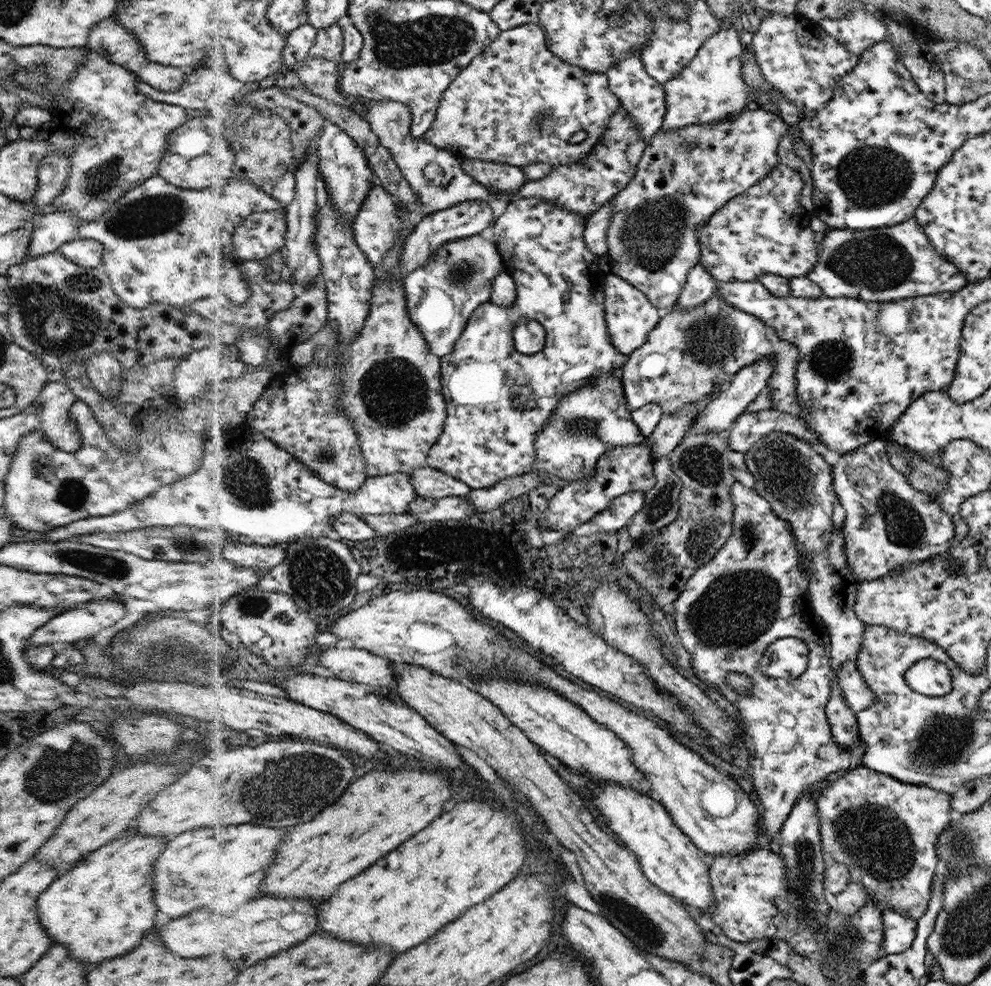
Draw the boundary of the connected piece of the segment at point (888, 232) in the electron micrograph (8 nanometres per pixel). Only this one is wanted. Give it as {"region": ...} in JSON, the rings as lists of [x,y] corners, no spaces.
{"region":[[[912,216],[899,225],[879,229],[828,229],[821,242],[819,261],[807,277],[820,285],[829,298],[856,298],[864,302],[894,302],[948,292],[957,292],[967,285],[966,273],[932,245],[919,219]]]}

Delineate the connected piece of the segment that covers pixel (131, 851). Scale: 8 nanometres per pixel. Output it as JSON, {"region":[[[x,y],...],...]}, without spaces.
{"region":[[[131,829],[123,838],[118,838],[104,844],[85,856],[72,870],[58,877],[38,899],[38,918],[44,932],[52,938],[52,942],[66,946],[78,962],[84,962],[90,967],[116,956],[124,956],[132,952],[144,934],[154,928],[156,920],[156,904],[152,902],[152,886],[154,872],[152,863],[158,854],[164,850],[162,836],[148,836]]]}

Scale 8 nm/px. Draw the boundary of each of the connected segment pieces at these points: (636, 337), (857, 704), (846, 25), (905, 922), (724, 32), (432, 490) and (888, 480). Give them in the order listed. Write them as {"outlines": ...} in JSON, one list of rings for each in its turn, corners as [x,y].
{"outlines":[[[[608,273],[608,327],[612,330],[612,342],[624,350],[624,355],[630,355],[634,350],[640,348],[648,338],[655,325],[668,312],[666,309],[656,309],[634,286],[628,284],[623,278]]],[[[844,662],[843,666],[840,666],[840,670],[836,670],[836,678],[831,682],[834,681],[838,681],[836,685],[840,685],[840,689],[843,690],[848,709],[852,709],[857,713],[876,702],[876,693],[870,689],[868,683],[864,683],[864,677],[858,671],[856,663]]],[[[871,7],[850,10],[842,20],[824,18],[819,25],[858,56],[872,44],[891,38],[886,24],[882,22],[882,18],[875,18],[875,10]]],[[[886,908],[882,910],[882,918],[886,954],[900,954],[908,950],[917,935],[917,922]]],[[[732,23],[721,25],[721,29],[704,42],[683,72],[662,84],[666,96],[666,112],[660,129],[670,131],[687,128],[688,125],[712,124],[714,121],[738,115],[744,104],[748,104],[750,88],[744,82],[741,65],[745,47],[740,39],[740,34]]],[[[426,464],[412,470],[412,482],[416,485],[419,496],[427,499],[445,499],[448,497],[464,497],[471,492],[471,487],[461,478]]],[[[883,439],[844,453],[838,461],[834,461],[833,467],[835,492],[846,511],[842,523],[844,538],[847,539],[844,553],[847,554],[848,565],[860,582],[886,578],[892,571],[898,571],[912,564],[912,561],[918,563],[931,560],[956,544],[952,516],[940,508],[940,502],[933,501],[930,495],[916,490],[903,473],[892,466]]]]}

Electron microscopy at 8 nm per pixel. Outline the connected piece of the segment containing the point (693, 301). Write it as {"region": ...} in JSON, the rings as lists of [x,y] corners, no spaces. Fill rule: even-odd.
{"region":[[[702,264],[696,265],[688,273],[687,284],[683,286],[682,296],[674,308],[690,310],[695,309],[696,306],[702,306],[704,302],[715,296],[719,282],[707,267]]]}

